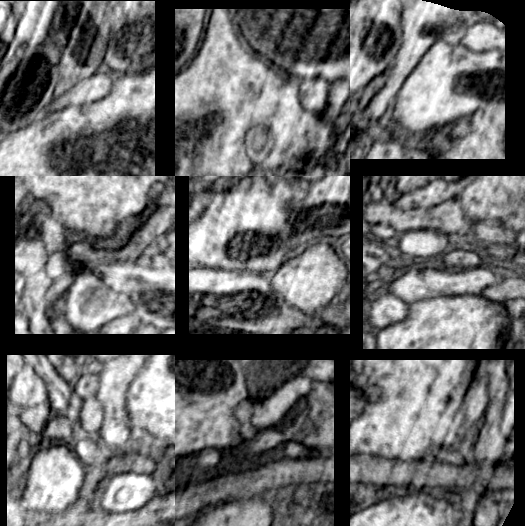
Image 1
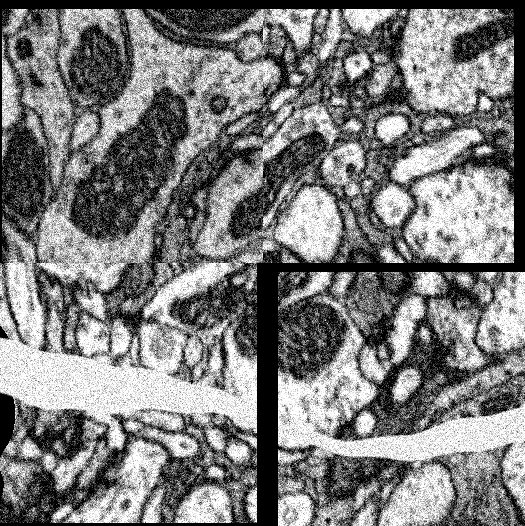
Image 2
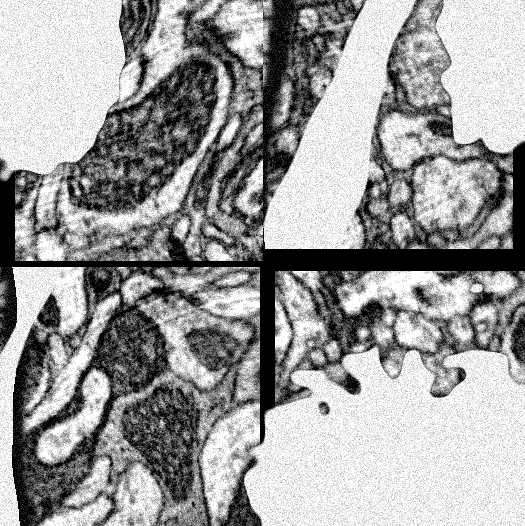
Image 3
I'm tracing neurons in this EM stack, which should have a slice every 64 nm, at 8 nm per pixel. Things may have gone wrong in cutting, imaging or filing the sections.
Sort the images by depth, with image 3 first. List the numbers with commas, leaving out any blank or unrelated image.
3, 2, 1

